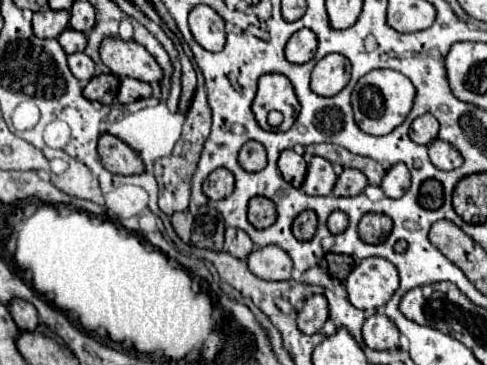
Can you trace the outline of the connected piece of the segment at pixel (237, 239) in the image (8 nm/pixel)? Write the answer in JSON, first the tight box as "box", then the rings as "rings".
{"box":[225,228,253,258],"rings":[[[239,228],[225,230],[225,250],[237,258],[247,258],[253,250],[253,242]]]}

